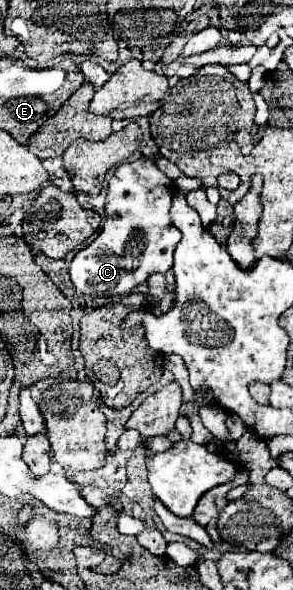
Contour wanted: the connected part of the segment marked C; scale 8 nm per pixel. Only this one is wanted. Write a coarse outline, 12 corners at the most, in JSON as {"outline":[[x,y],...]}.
{"outline":[[120,164],[105,224],[78,250],[78,292],[124,296],[172,268],[174,182]]}

